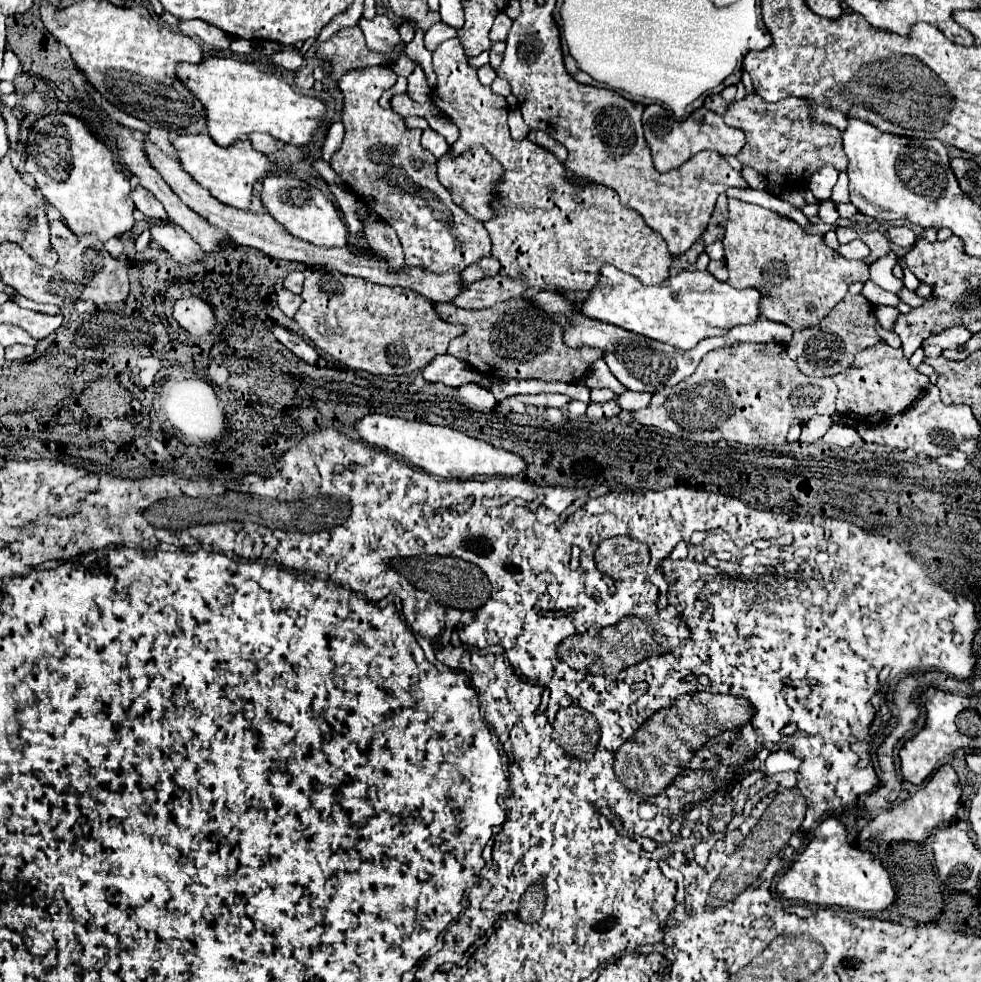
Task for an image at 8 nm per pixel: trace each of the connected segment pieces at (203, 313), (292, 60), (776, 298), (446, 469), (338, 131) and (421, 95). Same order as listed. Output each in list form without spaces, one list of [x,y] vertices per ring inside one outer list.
[[[199,296],[175,300],[173,318],[191,336],[205,336],[215,328],[215,310],[205,298]]]
[[[289,50],[273,52],[269,58],[271,58],[271,62],[275,62],[277,66],[287,68],[287,70],[299,70],[299,66],[303,64],[303,58],[297,52],[289,52]]]
[[[729,198],[729,222],[725,228],[723,244],[725,244],[725,264],[729,270],[727,282],[735,288],[755,286],[763,290],[763,294],[771,298],[767,304],[763,304],[763,316],[775,322],[783,322],[793,330],[817,326],[831,312],[831,308],[845,298],[853,282],[869,280],[869,266],[863,260],[847,260],[839,252],[829,248],[823,236],[807,234],[791,218],[781,216],[769,208],[735,198]]]
[[[367,414],[355,422],[355,432],[369,446],[391,450],[409,460],[411,464],[443,480],[467,480],[475,476],[517,476],[525,468],[525,462],[517,454],[495,448],[483,440],[471,438],[447,426],[433,426],[385,414]]]
[[[341,120],[333,122],[331,128],[329,128],[329,132],[327,132],[325,144],[323,144],[323,158],[325,158],[327,162],[331,162],[333,154],[341,148],[343,136],[345,136],[345,126],[343,126],[343,122],[341,122]]]
[[[415,64],[415,70],[411,72],[411,76],[409,76],[407,80],[409,80],[409,90],[407,90],[407,94],[409,94],[415,102],[423,104],[423,102],[429,102],[429,100],[431,100],[429,80],[427,80],[427,76],[425,76],[425,72],[423,72],[423,68],[421,68],[419,64]]]

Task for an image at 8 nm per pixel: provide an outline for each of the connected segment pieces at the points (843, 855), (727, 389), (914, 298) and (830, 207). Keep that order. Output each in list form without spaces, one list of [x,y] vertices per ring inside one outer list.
[[[827,818],[815,828],[815,838],[797,856],[793,866],[779,878],[775,890],[779,896],[789,898],[789,900],[799,900],[799,902],[807,902],[807,904],[815,904],[815,906],[823,906],[823,908],[833,908],[833,906],[845,908],[845,910],[851,908],[851,910],[865,912],[865,914],[885,910],[897,900],[895,886],[891,884],[891,876],[885,870],[885,866],[881,864],[881,860],[877,856],[873,856],[871,852],[863,852],[863,850],[851,846],[847,840],[845,826],[837,818]]]
[[[779,342],[766,345],[745,343],[743,346],[713,350],[703,358],[699,368],[685,382],[669,390],[669,396],[663,392],[655,392],[651,404],[643,410],[633,412],[631,416],[639,424],[655,426],[695,442],[735,440],[745,446],[775,446],[787,442],[787,432],[793,424],[803,424],[815,414],[831,414],[831,410],[835,410],[835,396],[837,396],[835,382],[831,378],[803,376],[797,364],[787,355],[783,344]]]
[[[901,290],[897,294],[905,304],[909,304],[909,306],[913,306],[913,308],[919,308],[919,306],[923,306],[923,304],[927,304],[927,302],[931,302],[931,300],[935,300],[935,296],[929,296],[929,298],[921,298],[921,296],[917,296],[915,292],[911,292],[911,290]]]
[[[825,200],[825,202],[821,202],[819,218],[821,218],[821,222],[825,222],[825,224],[835,224],[835,222],[837,222],[839,212],[837,212],[837,206],[835,206],[833,200]]]

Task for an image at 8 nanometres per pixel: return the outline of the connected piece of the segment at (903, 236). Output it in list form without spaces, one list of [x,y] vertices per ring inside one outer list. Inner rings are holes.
[[[891,226],[891,228],[887,228],[887,238],[893,242],[893,244],[897,244],[897,246],[901,246],[901,248],[909,248],[909,246],[913,246],[915,244],[915,232],[911,230],[911,228],[907,228],[907,226]]]

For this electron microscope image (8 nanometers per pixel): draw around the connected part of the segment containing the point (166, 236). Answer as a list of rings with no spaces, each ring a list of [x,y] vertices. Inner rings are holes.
[[[155,222],[149,226],[149,232],[153,240],[179,264],[191,264],[203,256],[203,250],[199,250],[197,242],[173,222]]]

